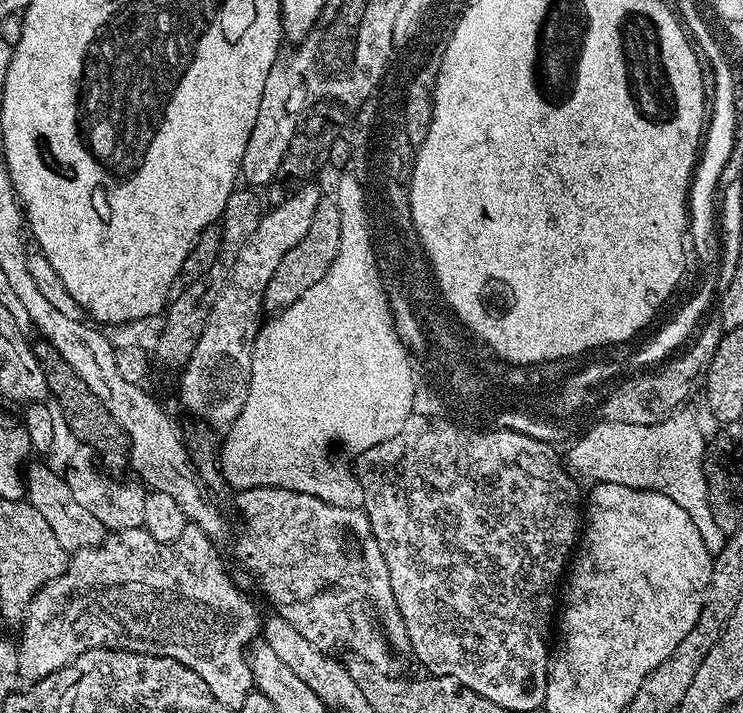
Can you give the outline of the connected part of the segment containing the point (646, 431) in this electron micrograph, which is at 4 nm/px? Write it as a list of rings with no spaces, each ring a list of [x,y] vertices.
[[[677,411],[660,424],[650,426],[634,426],[613,420],[599,422],[588,433],[584,432],[572,449],[567,449],[566,464],[574,470],[596,476],[604,483],[618,482],[618,486],[645,488],[674,498],[674,502],[694,518],[694,526],[698,526],[698,534],[702,534],[706,542],[706,550],[715,554],[723,550],[726,534],[718,530],[714,514],[710,514],[704,477],[706,439],[695,414],[684,411]]]

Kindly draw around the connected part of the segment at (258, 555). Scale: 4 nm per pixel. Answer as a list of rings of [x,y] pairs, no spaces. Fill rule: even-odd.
[[[262,486],[241,488],[235,493],[236,504],[244,511],[248,529],[244,532],[244,564],[260,579],[260,588],[268,595],[275,611],[290,622],[302,634],[310,638],[314,646],[325,650],[344,648],[353,656],[361,656],[375,668],[387,669],[388,644],[376,625],[376,604],[380,608],[392,604],[390,570],[378,542],[372,536],[372,527],[363,508],[339,508],[314,498],[314,494],[302,494],[298,490],[282,490]],[[344,528],[356,528],[360,539],[360,552],[348,548],[344,541]]]

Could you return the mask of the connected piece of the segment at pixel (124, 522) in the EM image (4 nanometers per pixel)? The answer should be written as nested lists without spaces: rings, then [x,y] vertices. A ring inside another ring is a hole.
[[[79,443],[74,454],[71,455],[69,466],[63,474],[66,486],[70,486],[70,491],[74,493],[74,498],[86,510],[90,510],[90,514],[94,514],[94,518],[98,518],[98,522],[102,522],[102,526],[109,532],[121,532],[122,530],[130,530],[131,528],[143,528],[146,498],[148,492],[143,483],[132,480],[115,480],[112,476],[107,476],[102,469],[96,465],[98,460],[97,453],[92,451],[89,444]]]

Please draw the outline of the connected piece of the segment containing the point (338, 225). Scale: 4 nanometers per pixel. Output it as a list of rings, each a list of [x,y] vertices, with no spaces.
[[[321,199],[306,238],[302,238],[302,242],[298,242],[298,246],[294,246],[294,250],[290,250],[290,254],[286,254],[286,258],[282,258],[278,270],[274,270],[274,278],[270,282],[270,286],[266,286],[265,309],[269,313],[279,314],[294,302],[298,302],[298,298],[302,298],[302,294],[306,294],[306,290],[310,290],[310,286],[314,286],[314,282],[322,282],[322,278],[330,270],[330,266],[338,254],[341,238],[342,218],[338,206],[331,199]]]

